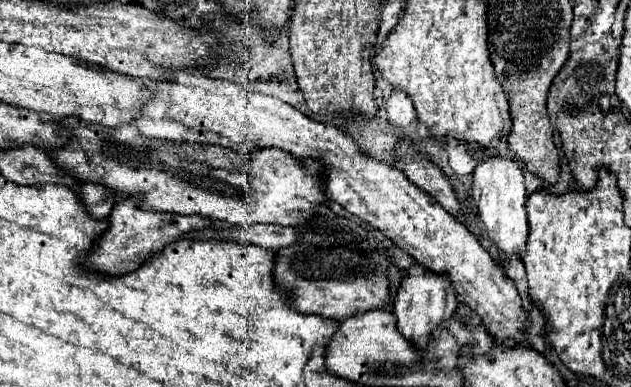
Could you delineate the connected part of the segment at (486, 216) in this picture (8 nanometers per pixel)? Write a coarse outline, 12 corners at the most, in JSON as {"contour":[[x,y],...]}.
{"contour":[[477,144],[473,200],[507,256],[527,244],[527,190],[515,160]]}

